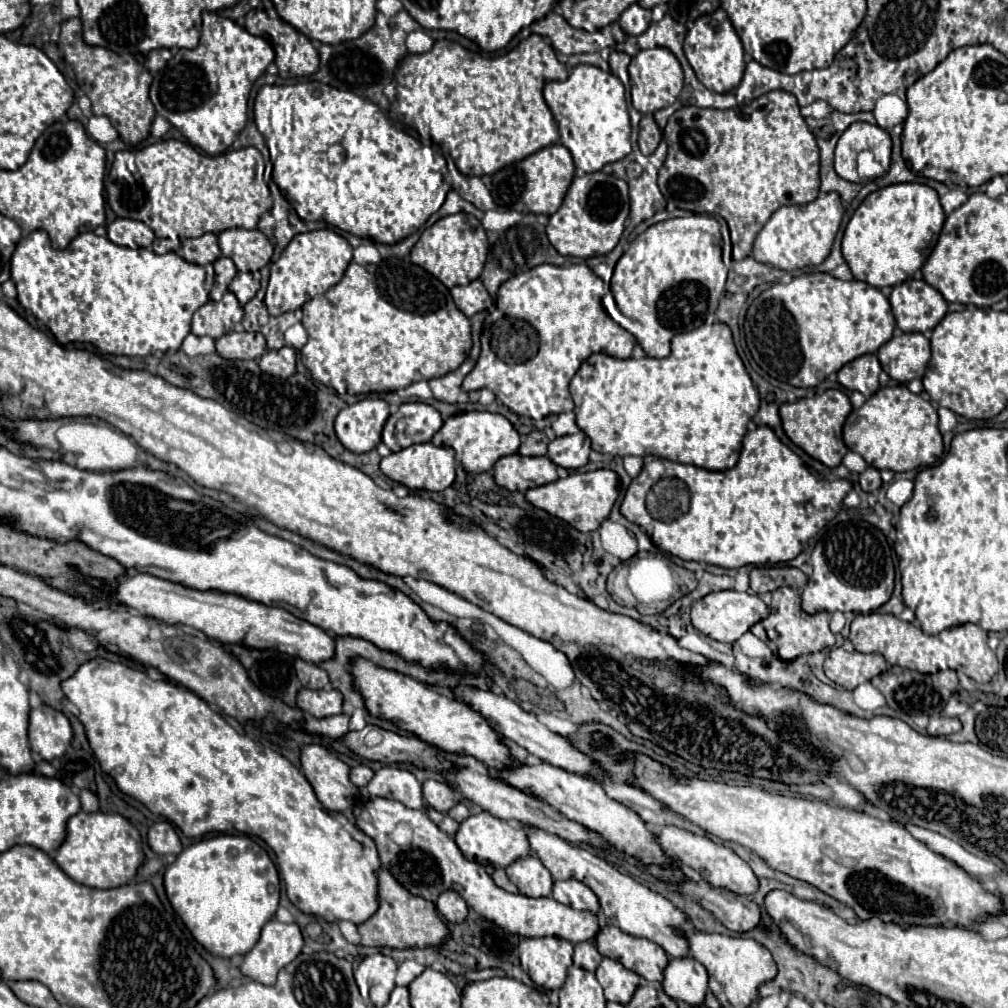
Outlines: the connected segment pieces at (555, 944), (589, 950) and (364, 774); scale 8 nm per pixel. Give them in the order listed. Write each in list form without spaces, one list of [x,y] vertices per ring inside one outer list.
[[[554,936],[522,938],[520,946],[518,946],[518,954],[520,954],[520,964],[528,966],[528,974],[534,980],[534,984],[548,988],[548,990],[562,988],[562,984],[566,982],[566,976],[568,976],[568,966],[572,966],[572,942],[554,938]]]
[[[580,942],[574,946],[574,966],[594,972],[598,968],[600,960],[602,960],[602,956],[598,954],[598,950],[592,942]]]
[[[356,766],[356,768],[352,768],[352,772],[350,772],[350,780],[352,780],[358,788],[364,788],[364,786],[370,782],[372,776],[374,776],[374,772],[372,772],[368,766]]]

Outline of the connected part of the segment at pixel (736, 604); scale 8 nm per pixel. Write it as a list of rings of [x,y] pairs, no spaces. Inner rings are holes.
[[[722,590],[712,592],[692,604],[692,624],[704,636],[710,636],[718,642],[736,642],[744,632],[748,632],[756,622],[764,620],[770,614],[768,606],[756,594],[736,592],[736,590]]]

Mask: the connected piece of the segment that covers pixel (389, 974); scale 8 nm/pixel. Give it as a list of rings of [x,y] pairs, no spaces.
[[[380,952],[366,956],[354,972],[354,978],[360,994],[361,988],[369,988],[368,1002],[374,1006],[384,1006],[396,986],[396,962]]]

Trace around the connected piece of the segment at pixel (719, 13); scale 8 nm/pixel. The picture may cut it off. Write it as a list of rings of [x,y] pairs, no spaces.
[[[722,8],[694,20],[694,26],[688,30],[684,40],[684,54],[690,66],[694,68],[698,80],[712,92],[718,92],[718,94],[732,92],[738,88],[744,76],[744,68],[746,68],[744,48],[728,14]]]

